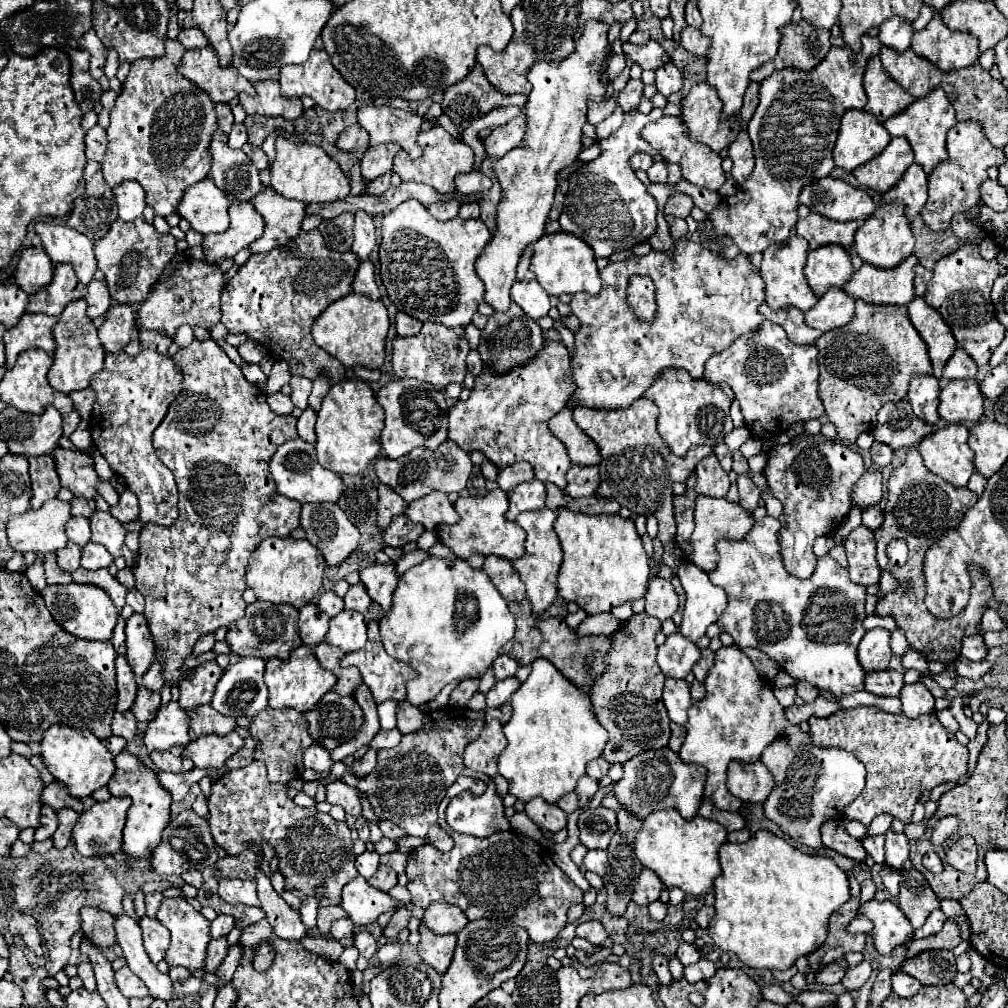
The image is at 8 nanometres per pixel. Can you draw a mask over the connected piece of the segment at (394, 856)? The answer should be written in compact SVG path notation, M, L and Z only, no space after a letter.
M392 852L392 854L384 854L384 856L380 856L380 864L386 864L386 866L394 868L398 874L404 872L404 868L406 868L406 860L408 860L408 854L404 854L404 852Z

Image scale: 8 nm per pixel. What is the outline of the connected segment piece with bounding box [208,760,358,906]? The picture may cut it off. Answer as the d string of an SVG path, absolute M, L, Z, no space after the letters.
M250 762L246 768L232 770L224 778L216 780L212 784L212 796L210 796L209 823L212 836L218 846L228 855L240 854L245 850L260 850L262 842L270 842L276 850L276 856L280 856L278 870L286 878L286 888L292 890L296 896L306 898L316 892L316 888L324 890L324 898L320 900L320 906L332 906L340 904L340 892L342 888L358 876L354 866L354 840L350 838L350 828L346 822L334 820L330 814L322 814L314 808L300 808L288 798L288 788L284 784L272 784L266 776L264 762Z

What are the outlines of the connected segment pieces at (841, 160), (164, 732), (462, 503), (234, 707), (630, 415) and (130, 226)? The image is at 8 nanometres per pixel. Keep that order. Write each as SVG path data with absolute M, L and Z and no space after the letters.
M846 110L834 146L834 164L852 172L860 164L876 158L888 142L890 134L878 118L864 110Z
M170 702L158 710L158 718L148 722L144 734L144 746L148 752L168 750L172 746L186 746L188 738L188 714L178 702Z
M496 488L490 490L486 496L468 496L468 498L458 498L454 504L456 512L460 514L460 522L454 525L442 524L436 528L438 538L444 546L448 546L458 558L470 558L472 554L484 554L484 556L500 556L510 562L518 560L524 556L524 540L526 534L516 522L506 520L506 508L508 508L508 496L504 490Z
M240 658L236 664L224 670L220 682L216 684L210 706L226 716L254 718L268 706L268 690L262 676L262 658Z
M638 398L630 410L612 410L612 412L598 412L598 410L574 410L576 424L596 442L602 462L600 462L600 488L596 492L598 498L612 498L622 508L628 508L634 514L652 514L660 526L660 542L668 544L674 542L676 536L676 520L672 498L674 482L686 482L694 472L696 464L712 454L710 446L694 446L688 450L686 456L674 456L664 440L658 436L656 430L656 404L648 398Z
M118 218L116 222L112 222L108 234L96 240L94 254L98 260L98 268L106 276L112 300L120 304L140 304L150 294L152 284L160 278L164 266L174 258L176 238L172 234L156 232L156 228L144 218L136 218L130 222Z

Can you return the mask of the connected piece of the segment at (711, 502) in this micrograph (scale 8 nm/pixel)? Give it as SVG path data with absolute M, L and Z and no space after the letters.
M698 496L696 498L694 520L696 520L696 530L690 536L690 544L692 544L690 546L692 548L690 562L696 564L704 572L712 572L716 568L716 542L720 538L742 540L744 534L748 534L748 530L754 524L752 514L744 512L744 508L740 504L732 504L726 498L708 498L708 496Z

